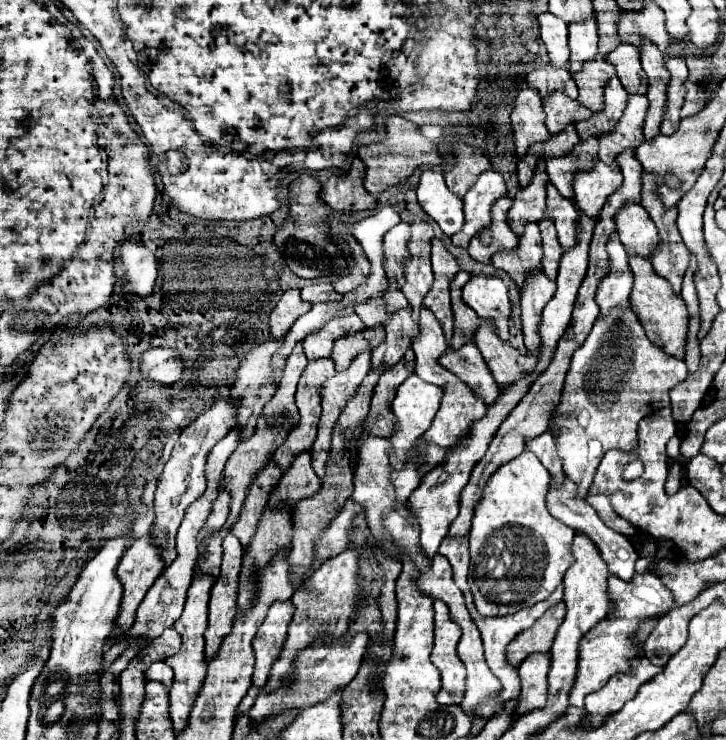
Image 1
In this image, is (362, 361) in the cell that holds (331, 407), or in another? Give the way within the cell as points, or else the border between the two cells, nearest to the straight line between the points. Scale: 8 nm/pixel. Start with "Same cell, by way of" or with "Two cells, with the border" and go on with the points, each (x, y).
Same cell, by way of (349, 384)

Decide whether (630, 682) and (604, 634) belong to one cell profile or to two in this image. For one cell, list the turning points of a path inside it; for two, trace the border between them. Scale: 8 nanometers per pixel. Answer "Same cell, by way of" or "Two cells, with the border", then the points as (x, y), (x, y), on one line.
Two cells, with the border (584, 708), (585, 697), (601, 690), (601, 687), (604, 687), (613, 675), (617, 673), (630, 673), (632, 671), (632, 662), (644, 656)

